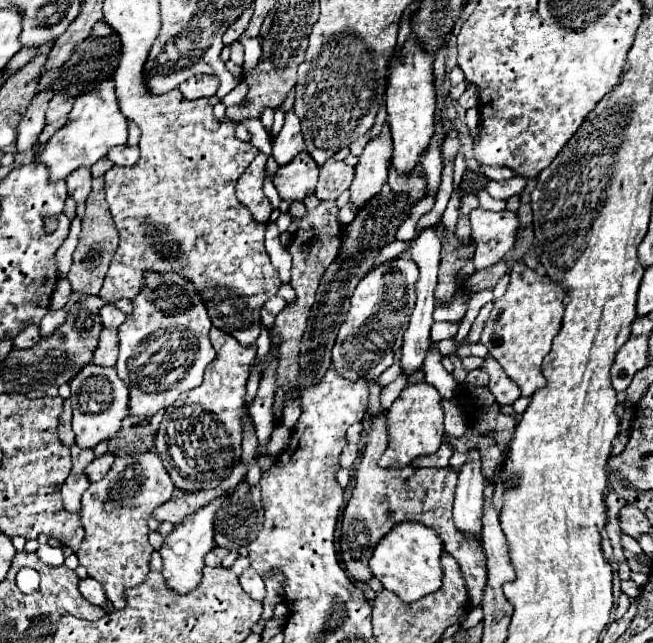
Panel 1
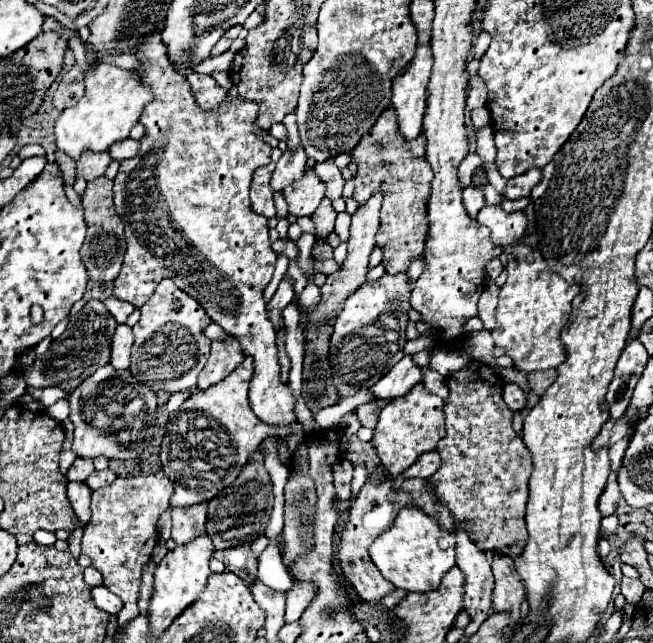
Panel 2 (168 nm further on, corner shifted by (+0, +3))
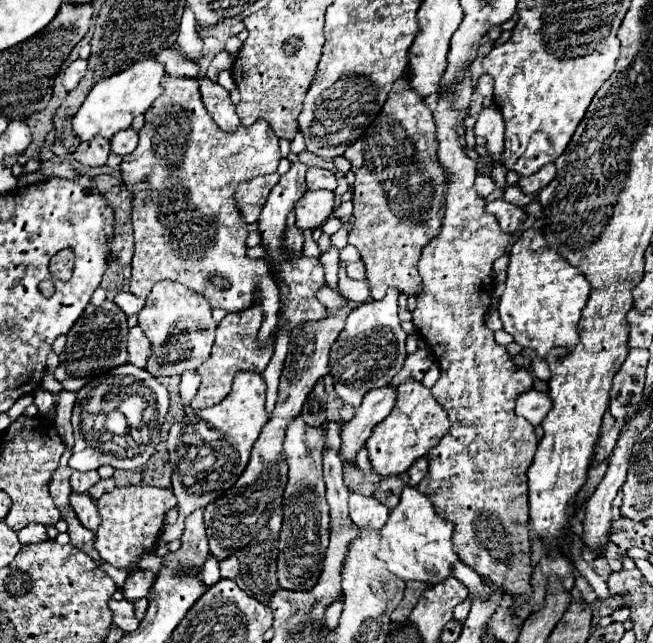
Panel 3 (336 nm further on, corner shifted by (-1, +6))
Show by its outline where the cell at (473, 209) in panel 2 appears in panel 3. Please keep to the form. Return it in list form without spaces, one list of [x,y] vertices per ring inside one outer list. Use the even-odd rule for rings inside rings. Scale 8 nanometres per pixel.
[[[476,175],[476,191],[480,193],[480,195],[484,195],[484,197],[488,197],[494,189],[496,189],[496,183],[492,181],[492,177],[490,175]]]

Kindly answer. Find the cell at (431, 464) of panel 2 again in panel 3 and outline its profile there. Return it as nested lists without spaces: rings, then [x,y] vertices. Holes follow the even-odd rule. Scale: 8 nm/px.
[[[398,475],[398,477],[382,477],[378,489],[374,491],[374,497],[386,505],[388,509],[394,509],[400,501],[400,493],[406,487],[406,475]]]

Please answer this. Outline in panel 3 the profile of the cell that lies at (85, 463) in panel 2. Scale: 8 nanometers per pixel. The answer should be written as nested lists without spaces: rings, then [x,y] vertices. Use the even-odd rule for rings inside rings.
[[[72,471],[70,477],[70,487],[74,493],[88,493],[88,489],[98,481],[98,473],[96,471],[88,471],[88,473],[80,473],[80,471]]]

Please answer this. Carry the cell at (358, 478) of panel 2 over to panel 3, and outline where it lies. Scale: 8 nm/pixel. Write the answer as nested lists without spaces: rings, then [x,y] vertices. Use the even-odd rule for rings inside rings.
[[[350,493],[350,517],[356,527],[380,531],[386,525],[389,514],[390,511],[374,497]]]

